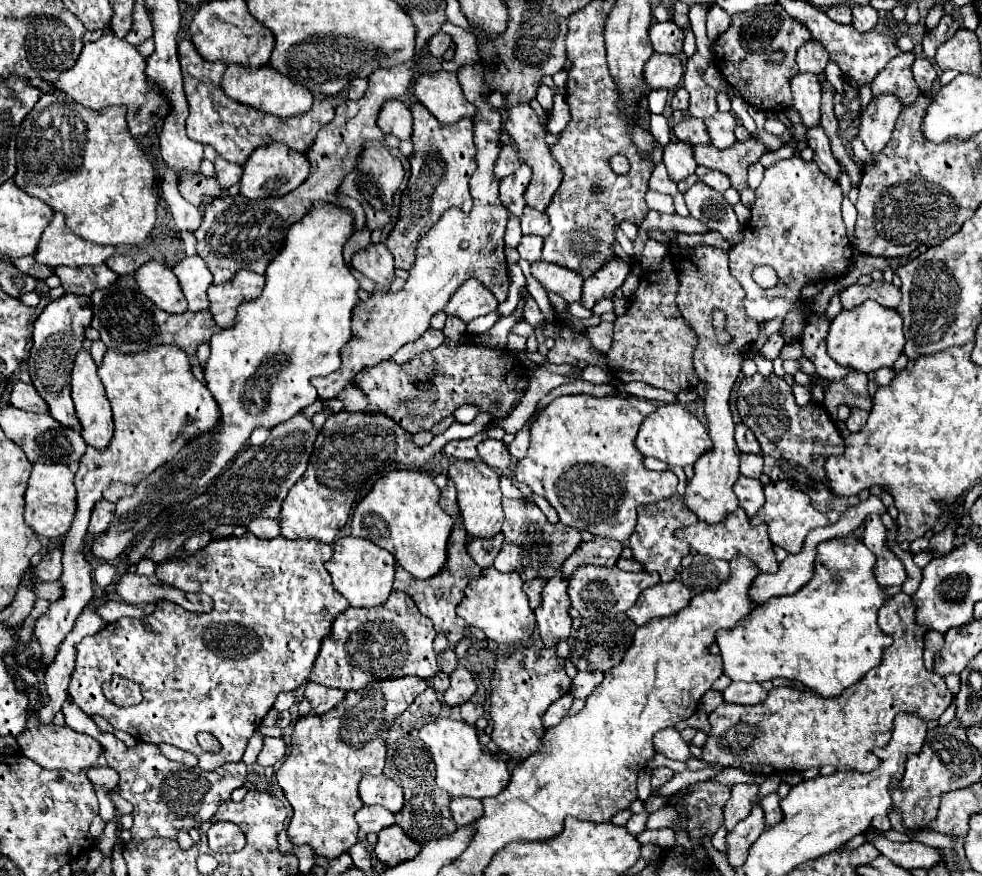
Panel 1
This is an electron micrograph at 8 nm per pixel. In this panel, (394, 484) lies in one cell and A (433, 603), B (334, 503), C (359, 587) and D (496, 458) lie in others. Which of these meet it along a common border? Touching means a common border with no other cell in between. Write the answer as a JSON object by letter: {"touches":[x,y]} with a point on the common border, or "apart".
{"A":{"touches":[446,545]},"B":{"touches":[407,467]},"C":{"touches":[378,545]},"D":"apart"}

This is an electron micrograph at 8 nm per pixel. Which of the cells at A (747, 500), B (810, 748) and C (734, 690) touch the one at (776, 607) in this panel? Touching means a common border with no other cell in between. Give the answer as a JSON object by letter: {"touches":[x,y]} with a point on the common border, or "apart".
{"A":"apart","B":{"touches":[872,668]},"C":{"touches":[747,681]}}

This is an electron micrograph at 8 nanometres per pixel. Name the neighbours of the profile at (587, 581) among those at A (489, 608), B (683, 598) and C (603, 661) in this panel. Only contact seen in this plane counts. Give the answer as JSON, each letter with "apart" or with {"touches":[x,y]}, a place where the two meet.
{"A":"apart","B":{"touches":[642,592]},"C":{"touches":[602,613]}}

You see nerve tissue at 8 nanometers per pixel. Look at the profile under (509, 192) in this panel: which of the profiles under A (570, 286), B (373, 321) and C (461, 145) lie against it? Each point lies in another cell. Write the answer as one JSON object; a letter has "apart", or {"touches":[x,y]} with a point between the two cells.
{"A":"apart","B":{"touches":[501,199]},"C":"apart"}

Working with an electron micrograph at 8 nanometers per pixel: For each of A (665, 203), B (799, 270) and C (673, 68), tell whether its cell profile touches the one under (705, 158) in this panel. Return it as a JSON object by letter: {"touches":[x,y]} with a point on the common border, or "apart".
{"A":"apart","B":{"touches":[754,199]},"C":"apart"}

